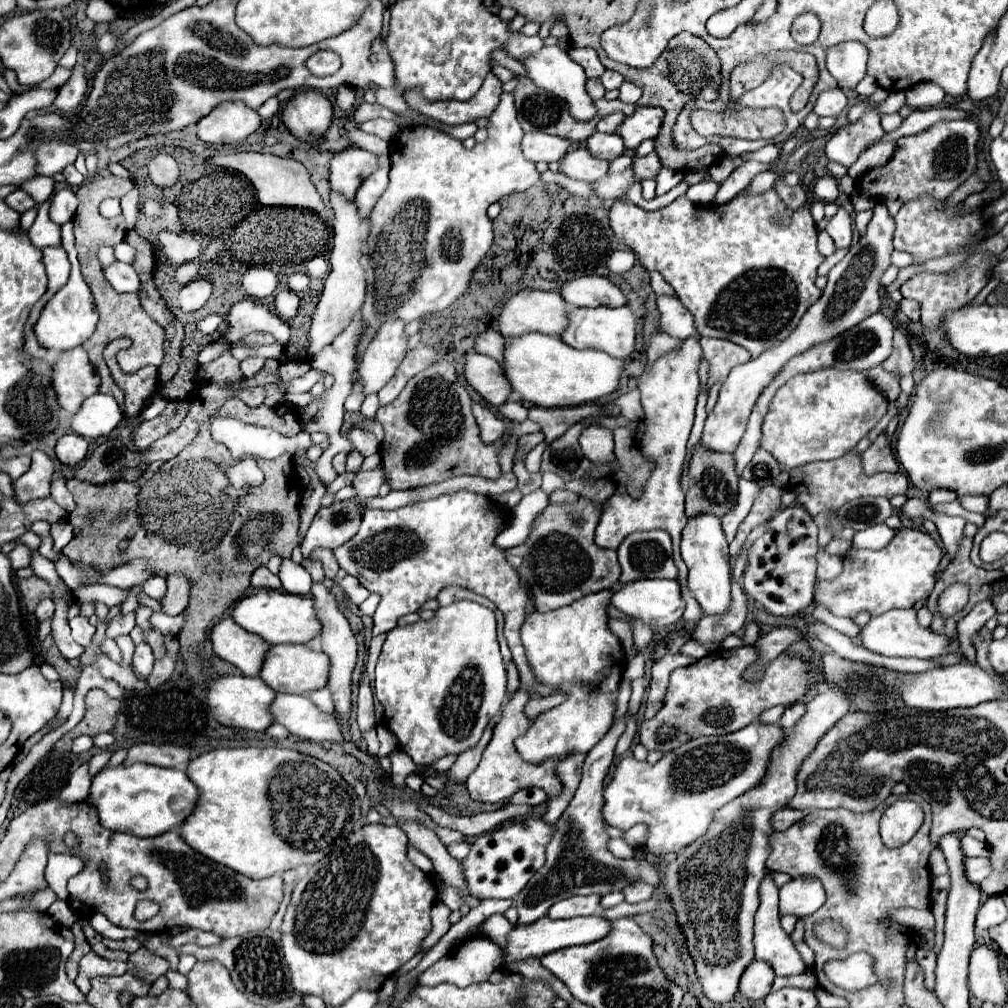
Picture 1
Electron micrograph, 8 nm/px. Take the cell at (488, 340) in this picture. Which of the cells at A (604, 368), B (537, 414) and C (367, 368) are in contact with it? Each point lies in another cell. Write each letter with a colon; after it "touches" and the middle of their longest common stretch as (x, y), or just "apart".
A: touches (503, 350)
B: apart
C: apart

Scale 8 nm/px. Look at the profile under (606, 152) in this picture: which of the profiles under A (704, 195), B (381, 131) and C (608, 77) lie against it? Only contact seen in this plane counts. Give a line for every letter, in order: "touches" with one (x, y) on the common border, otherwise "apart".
A: apart
B: apart
C: apart

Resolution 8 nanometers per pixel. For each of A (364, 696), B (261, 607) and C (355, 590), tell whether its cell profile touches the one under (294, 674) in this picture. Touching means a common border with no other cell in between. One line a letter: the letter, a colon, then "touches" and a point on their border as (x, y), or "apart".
A: apart
B: touches (291, 643)
C: apart

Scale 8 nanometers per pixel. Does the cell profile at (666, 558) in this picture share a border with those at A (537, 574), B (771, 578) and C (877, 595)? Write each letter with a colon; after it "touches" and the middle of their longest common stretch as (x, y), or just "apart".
A: touches (620, 567)
B: apart
C: apart

